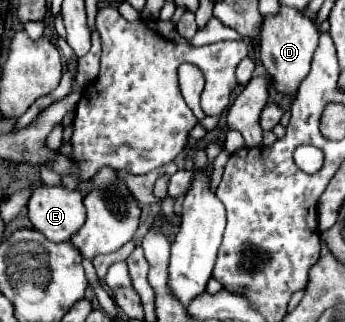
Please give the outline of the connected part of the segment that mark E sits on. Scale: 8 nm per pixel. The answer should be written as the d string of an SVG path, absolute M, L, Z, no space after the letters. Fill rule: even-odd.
M41 186L31 194L29 220L51 242L67 242L85 222L83 194L61 186Z

